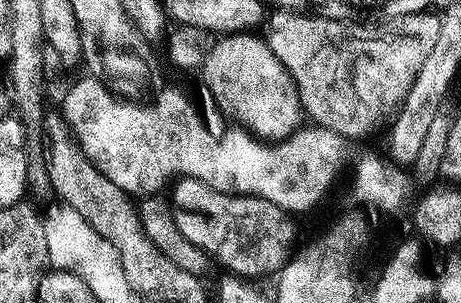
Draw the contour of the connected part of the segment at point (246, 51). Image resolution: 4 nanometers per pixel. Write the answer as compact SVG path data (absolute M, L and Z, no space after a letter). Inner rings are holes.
M227 34L218 39L221 41L212 52L202 57L203 84L211 91L216 106L225 115L232 116L240 129L260 137L270 132L280 132L283 138L291 136L300 129L305 116L299 91L277 54L273 54L270 43L247 35L251 34Z

